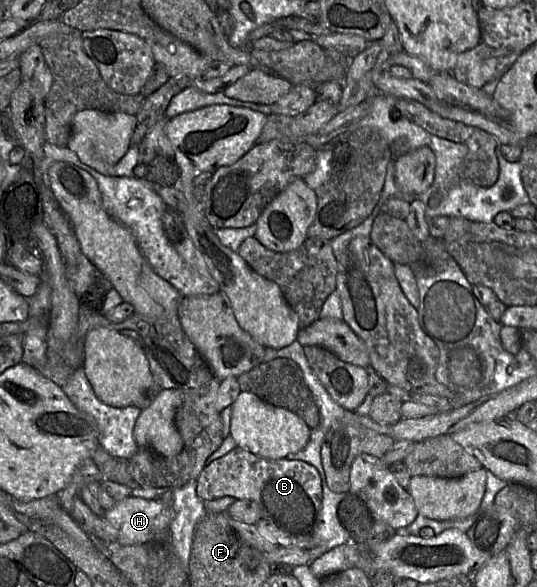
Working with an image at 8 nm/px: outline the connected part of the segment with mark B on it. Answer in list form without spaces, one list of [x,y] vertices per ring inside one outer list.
[[[236,447],[224,456],[220,457],[217,460],[214,460],[212,463],[205,466],[201,474],[197,479],[197,488],[196,493],[198,497],[200,497],[203,501],[213,500],[217,498],[222,498],[225,496],[231,496],[236,498],[237,500],[253,500],[260,506],[262,512],[262,518],[268,519],[272,521],[278,528],[284,531],[287,534],[290,534],[297,539],[311,539],[316,531],[318,515],[321,509],[322,497],[323,497],[323,489],[322,489],[322,481],[320,474],[316,467],[313,465],[299,460],[286,460],[284,458],[280,459],[267,459],[253,454],[252,452],[243,449],[241,447]]]

